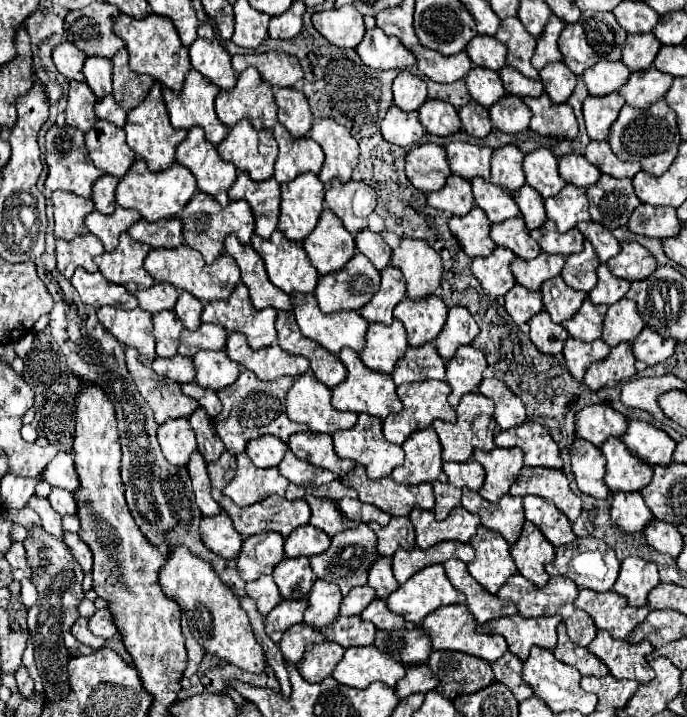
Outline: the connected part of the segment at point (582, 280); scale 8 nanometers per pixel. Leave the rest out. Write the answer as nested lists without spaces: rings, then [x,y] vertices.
[[[584,241],[584,249],[580,253],[574,253],[566,259],[562,269],[562,279],[568,287],[576,291],[592,291],[596,283],[596,267],[600,265],[592,245]]]

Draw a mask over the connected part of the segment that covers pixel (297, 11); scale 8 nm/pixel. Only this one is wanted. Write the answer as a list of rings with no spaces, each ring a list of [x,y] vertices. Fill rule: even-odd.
[[[294,1],[292,7],[286,13],[270,19],[268,35],[272,39],[294,39],[302,31],[302,17],[304,17],[304,13],[306,13],[304,3]]]

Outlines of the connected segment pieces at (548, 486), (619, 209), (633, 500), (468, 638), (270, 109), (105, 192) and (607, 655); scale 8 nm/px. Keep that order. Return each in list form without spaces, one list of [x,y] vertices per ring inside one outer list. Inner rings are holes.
[[[522,467],[518,479],[510,487],[510,495],[538,495],[552,501],[570,523],[582,513],[582,501],[572,493],[566,475],[560,469],[544,467]]]
[[[602,175],[598,183],[586,189],[586,193],[592,221],[604,225],[608,231],[626,225],[634,207],[640,205],[630,179],[614,179],[610,175]]]
[[[614,493],[610,503],[610,515],[614,523],[626,533],[642,533],[654,519],[640,493]]]
[[[446,605],[436,609],[434,613],[430,613],[424,623],[422,623],[424,631],[430,635],[432,647],[434,649],[446,649],[446,651],[462,651],[486,661],[496,661],[498,657],[502,657],[508,651],[508,643],[502,635],[480,635],[476,633],[476,619],[472,617],[472,613],[468,611],[466,605]]]
[[[248,67],[244,73],[240,73],[232,91],[220,91],[216,97],[216,115],[228,127],[234,127],[240,119],[248,119],[256,129],[272,129],[278,121],[276,111],[278,107],[274,103],[272,87],[260,79],[260,73],[254,67]]]
[[[102,175],[96,183],[94,183],[94,187],[92,187],[92,199],[94,199],[94,205],[96,205],[96,209],[100,211],[100,213],[104,213],[104,215],[112,215],[114,211],[116,211],[116,197],[114,197],[114,193],[116,193],[116,185],[118,185],[118,177],[114,177],[114,175]]]
[[[598,631],[588,649],[610,669],[616,679],[634,679],[638,683],[650,683],[654,671],[648,667],[646,655],[654,651],[650,641],[630,645],[622,639],[612,639],[608,631]]]

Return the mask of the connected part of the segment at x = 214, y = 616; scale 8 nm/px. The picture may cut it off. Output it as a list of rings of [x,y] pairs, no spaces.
[[[176,547],[170,551],[168,563],[160,571],[160,585],[164,593],[180,605],[182,613],[186,613],[192,635],[204,647],[204,651],[248,673],[266,671],[266,657],[252,633],[246,611],[238,605],[238,599],[234,597],[230,587],[226,587],[218,579],[210,563],[198,559],[186,547]]]

